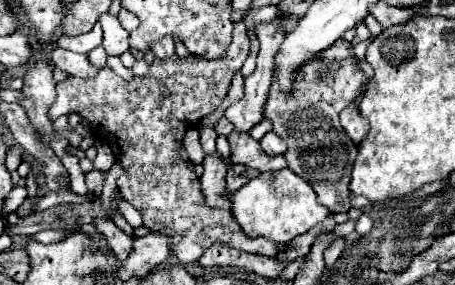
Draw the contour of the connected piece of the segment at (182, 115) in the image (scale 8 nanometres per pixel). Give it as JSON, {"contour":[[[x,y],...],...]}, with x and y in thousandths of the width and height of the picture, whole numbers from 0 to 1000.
{"contour":[[[519,77],[510,154],[479,211],[444,211],[422,189],[409,204],[343,204],[330,225],[325,267],[295,267],[286,288],[273,288],[242,239],[224,239],[211,274],[149,274],[123,295],[127,337],[110,379],[110,414],[123,421],[127,407],[167,386],[198,428],[202,477],[242,498],[255,575],[281,604],[281,618],[259,632],[268,695],[308,737],[316,793],[378,835],[378,877],[404,933],[431,919],[470,849],[492,849],[549,891],[611,891],[607,849],[536,821],[501,737],[466,737],[448,716],[440,632],[400,519],[400,484],[413,442],[484,372],[514,253],[532,239],[536,211],[541,91],[536,77]]]}

